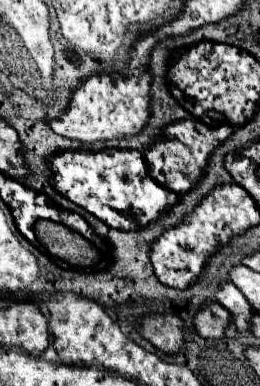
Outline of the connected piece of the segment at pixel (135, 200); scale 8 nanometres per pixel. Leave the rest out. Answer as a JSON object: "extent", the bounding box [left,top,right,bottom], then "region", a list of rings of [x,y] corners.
{"extent":[49,150,179,232],"region":[[[103,150],[103,152],[63,152],[49,160],[53,170],[51,184],[65,198],[85,208],[105,224],[117,230],[133,232],[147,228],[167,214],[179,196],[159,186],[151,176],[147,162],[137,150]]]}

